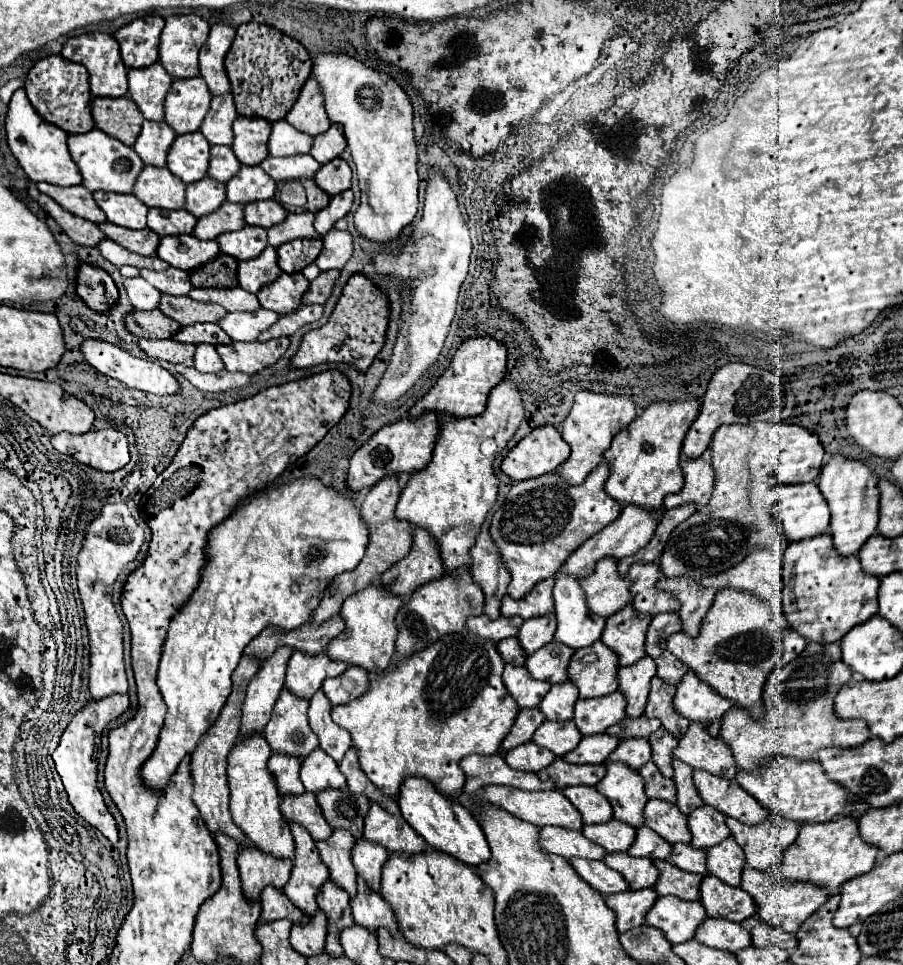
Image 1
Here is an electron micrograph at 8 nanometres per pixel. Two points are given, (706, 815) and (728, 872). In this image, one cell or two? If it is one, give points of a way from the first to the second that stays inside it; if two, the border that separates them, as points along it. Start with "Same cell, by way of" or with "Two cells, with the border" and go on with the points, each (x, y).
Two cells, with the border (706, 849), (711, 848), (716, 844), (719, 844), (720, 842), (722, 842), (722, 840), (725, 840), (726, 838), (728, 838), (728, 836), (731, 835)

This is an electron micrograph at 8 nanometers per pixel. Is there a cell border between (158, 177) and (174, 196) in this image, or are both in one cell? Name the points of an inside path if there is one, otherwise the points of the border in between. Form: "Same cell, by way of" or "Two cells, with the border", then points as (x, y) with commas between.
Same cell, by way of (167, 183)

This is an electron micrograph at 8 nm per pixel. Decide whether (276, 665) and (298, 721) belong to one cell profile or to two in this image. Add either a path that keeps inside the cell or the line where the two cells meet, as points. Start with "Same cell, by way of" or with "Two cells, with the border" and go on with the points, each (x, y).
Two cells, with the border (263, 732), (266, 724), (270, 721), (276, 700), (280, 697), (283, 687), (285, 687)

